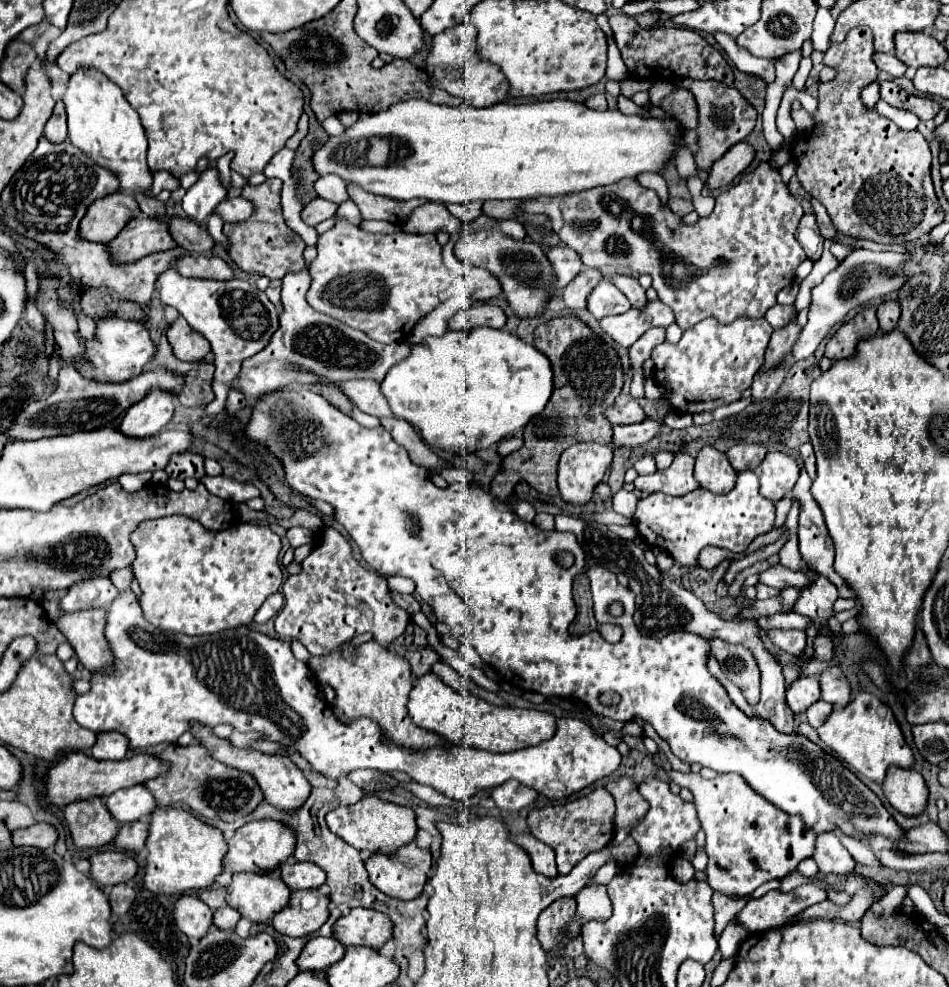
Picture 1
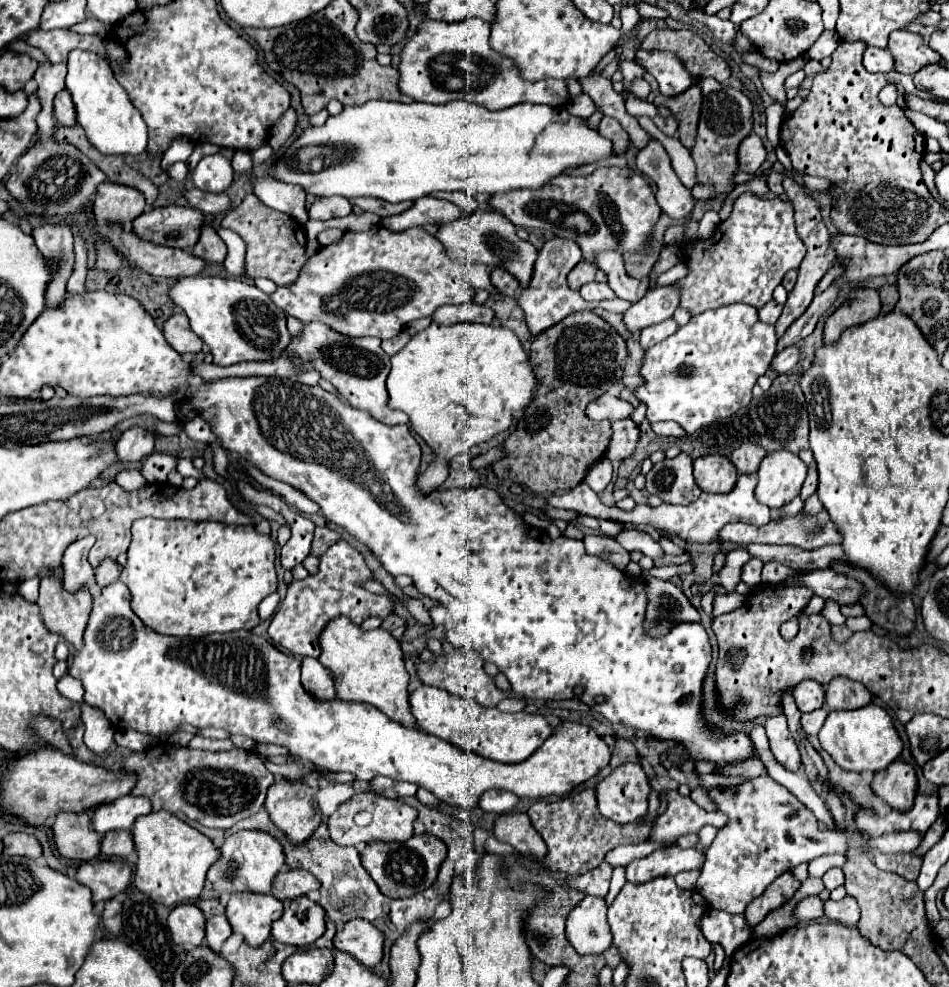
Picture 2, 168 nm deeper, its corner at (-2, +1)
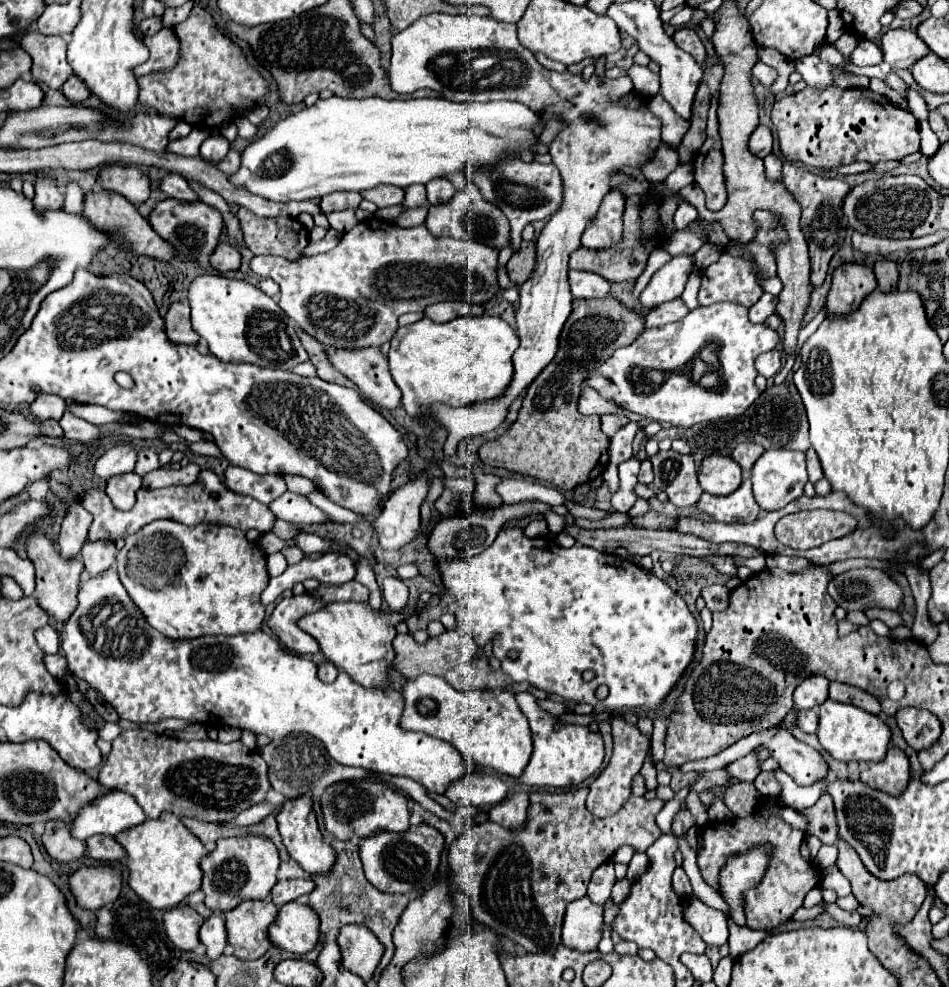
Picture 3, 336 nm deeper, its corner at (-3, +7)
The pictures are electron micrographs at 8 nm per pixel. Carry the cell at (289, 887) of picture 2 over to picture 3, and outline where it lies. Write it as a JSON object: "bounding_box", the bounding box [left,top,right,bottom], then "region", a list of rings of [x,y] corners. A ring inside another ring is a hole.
{"bounding_box":[270,878,314,908],"region":[[[290,878],[290,880],[278,880],[270,896],[272,896],[272,902],[280,908],[286,902],[292,902],[302,894],[310,894],[312,890],[314,890],[314,880]]]}

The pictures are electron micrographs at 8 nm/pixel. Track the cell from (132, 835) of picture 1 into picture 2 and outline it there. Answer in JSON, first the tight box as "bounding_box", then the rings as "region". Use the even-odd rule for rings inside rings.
{"bounding_box":[101,830,133,858],"region":[[[127,830],[109,832],[101,840],[101,856],[107,858],[127,858],[133,852],[133,840]]]}

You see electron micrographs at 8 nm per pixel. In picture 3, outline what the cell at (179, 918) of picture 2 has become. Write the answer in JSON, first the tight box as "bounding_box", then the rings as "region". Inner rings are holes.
{"bounding_box":[164,904,204,950],"region":[[[188,904],[166,910],[164,914],[164,930],[168,940],[180,950],[196,950],[200,944],[198,932],[204,924],[204,918]]]}

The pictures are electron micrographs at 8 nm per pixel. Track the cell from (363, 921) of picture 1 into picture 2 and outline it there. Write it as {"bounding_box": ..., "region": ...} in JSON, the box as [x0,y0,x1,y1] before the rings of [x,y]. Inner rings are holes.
{"bounding_box":[333,918,383,970],"region":[[[361,918],[347,922],[335,934],[333,944],[337,950],[349,952],[369,970],[375,970],[375,966],[383,960],[383,934]]]}

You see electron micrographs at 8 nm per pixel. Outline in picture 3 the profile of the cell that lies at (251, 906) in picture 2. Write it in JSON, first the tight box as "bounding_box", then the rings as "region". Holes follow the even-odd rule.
{"bounding_box":[226,900,278,960],"region":[[[244,900],[228,910],[226,930],[228,942],[234,946],[234,956],[240,960],[256,960],[270,946],[268,926],[276,920],[278,908],[272,900]]]}

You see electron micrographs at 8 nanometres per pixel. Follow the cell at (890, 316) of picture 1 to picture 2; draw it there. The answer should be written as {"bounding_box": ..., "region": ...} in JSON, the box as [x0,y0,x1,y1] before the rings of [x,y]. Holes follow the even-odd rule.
{"bounding_box":[879,284,899,312],"region":[[[885,284],[879,288],[879,296],[881,296],[881,302],[883,302],[883,308],[881,312],[891,312],[899,300],[899,294],[897,294],[897,286],[895,284]]]}

